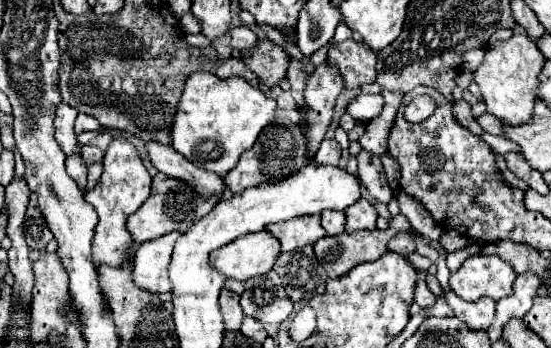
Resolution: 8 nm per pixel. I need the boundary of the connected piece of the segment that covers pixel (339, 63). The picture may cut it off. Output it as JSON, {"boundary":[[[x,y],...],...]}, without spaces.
{"boundary":[[[355,40],[345,42],[329,42],[327,50],[327,64],[335,66],[341,72],[345,88],[357,90],[363,84],[371,84],[377,78],[375,70],[377,56],[365,44]]]}

